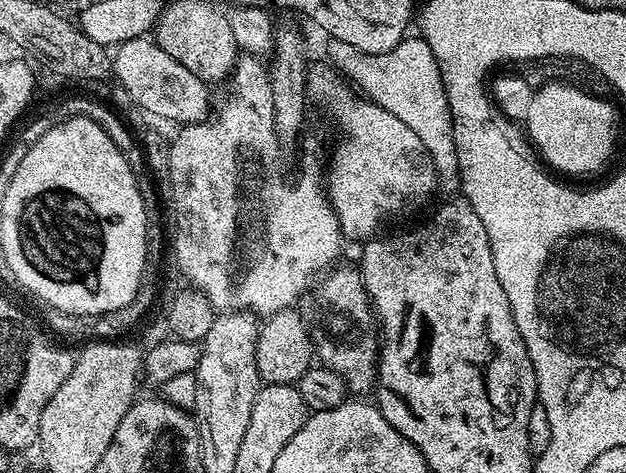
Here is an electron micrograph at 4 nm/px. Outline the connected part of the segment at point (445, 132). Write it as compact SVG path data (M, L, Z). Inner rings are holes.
M408 35L401 43L397 43L397 47L393 47L393 51L385 51L381 55L362 53L357 51L357 47L341 43L341 39L336 37L330 38L326 43L326 60L340 74L352 77L363 88L363 97L401 119L428 149L435 164L438 184L443 189L458 190L459 164L457 147L453 143L449 99L445 95L445 83L441 83L441 67L437 67L437 59L433 59L433 51L429 51L427 40L422 35Z

